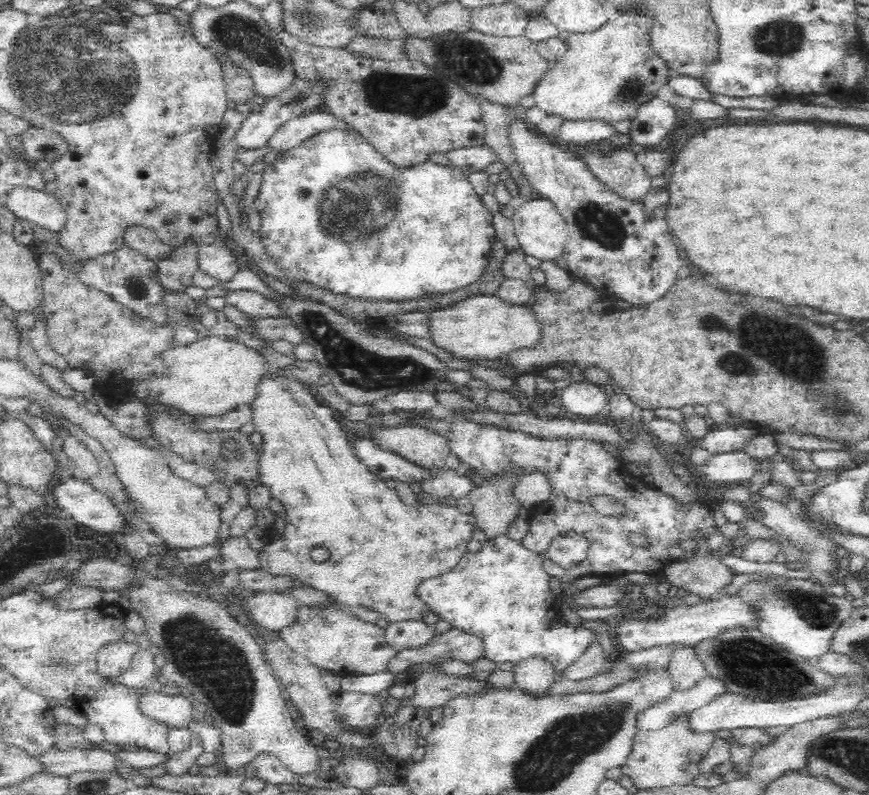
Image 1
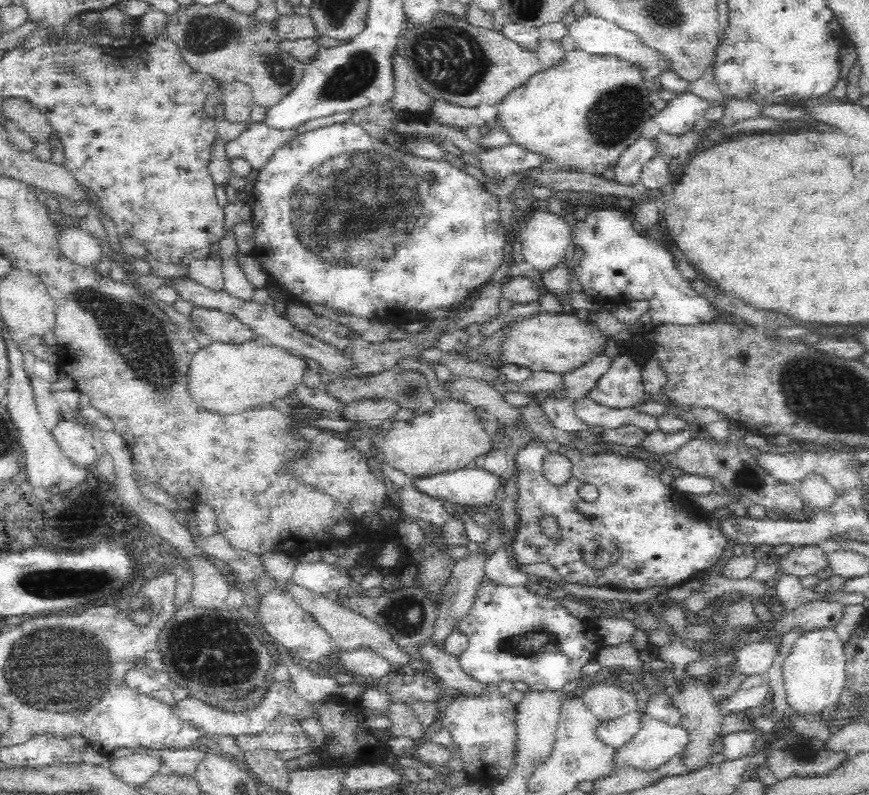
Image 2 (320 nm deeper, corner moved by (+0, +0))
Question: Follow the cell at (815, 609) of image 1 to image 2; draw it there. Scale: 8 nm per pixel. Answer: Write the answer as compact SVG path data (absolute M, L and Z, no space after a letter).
M832 627L803 631L794 640L781 666L789 711L806 717L820 717L826 707L836 704L845 686L844 643Z

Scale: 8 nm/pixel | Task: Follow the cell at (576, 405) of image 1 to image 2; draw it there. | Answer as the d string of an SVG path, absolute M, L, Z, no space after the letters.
M620 354L585 396L608 408L635 407L645 397L640 372L632 357Z

